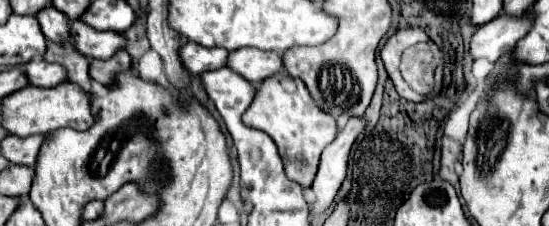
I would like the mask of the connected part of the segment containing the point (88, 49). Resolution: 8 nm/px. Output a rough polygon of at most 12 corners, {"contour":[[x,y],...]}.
{"contour":[[71,24],[71,42],[85,58],[111,58],[125,46],[117,32]]}

